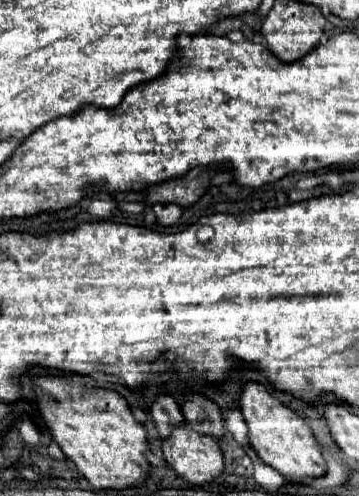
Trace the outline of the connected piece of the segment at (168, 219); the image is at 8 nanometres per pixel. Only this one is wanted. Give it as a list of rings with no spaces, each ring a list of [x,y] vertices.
[[[153,204],[153,212],[157,218],[157,224],[171,226],[181,218],[183,208],[179,204]]]

